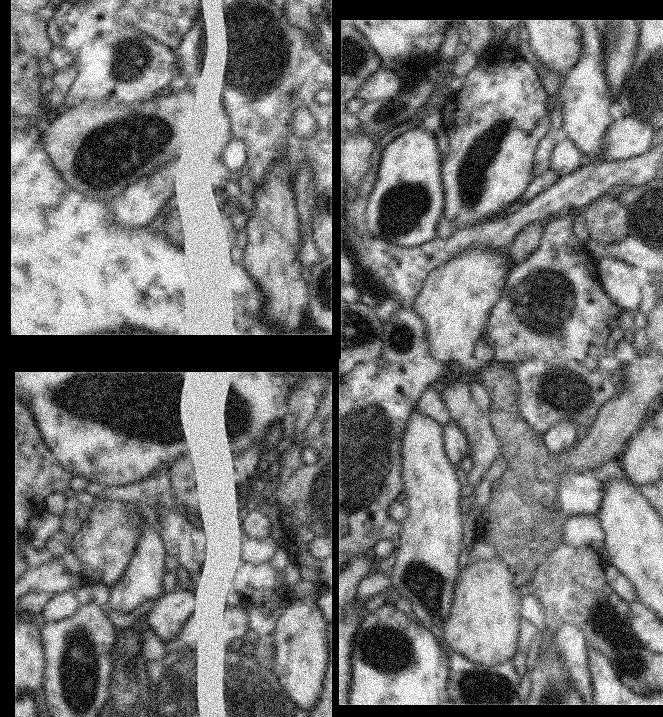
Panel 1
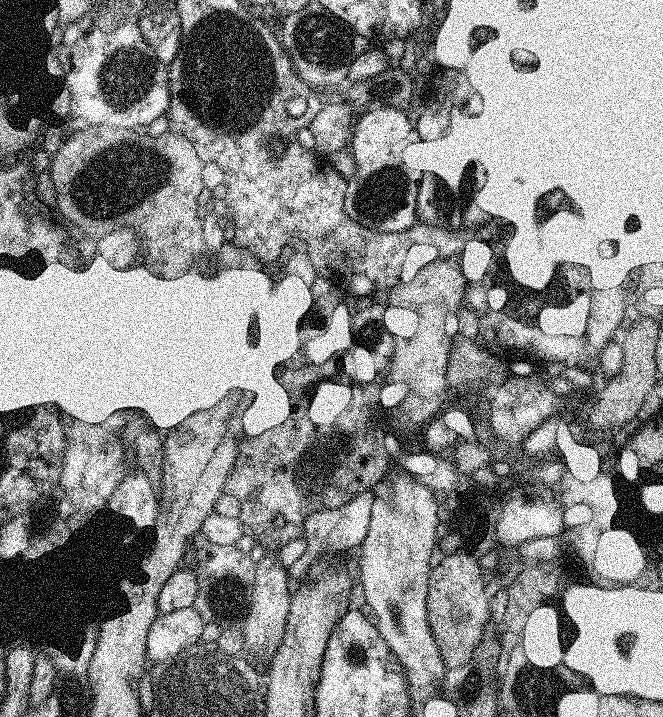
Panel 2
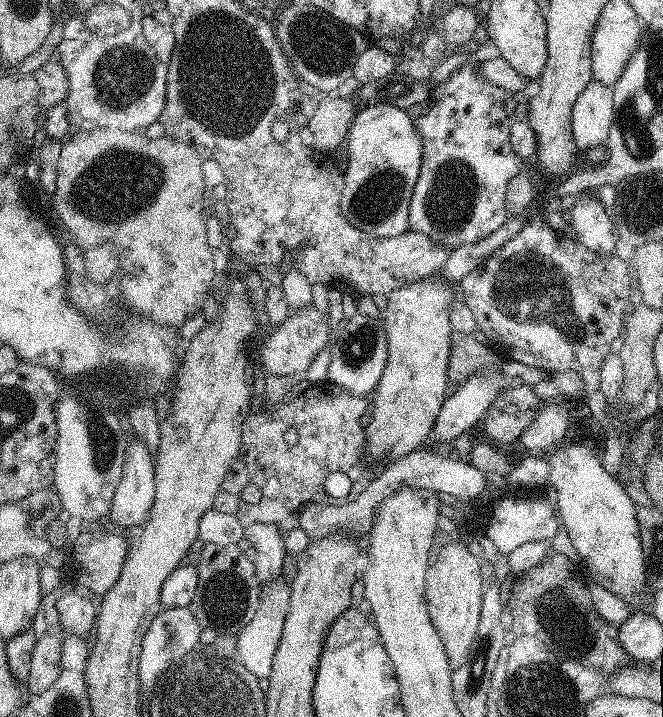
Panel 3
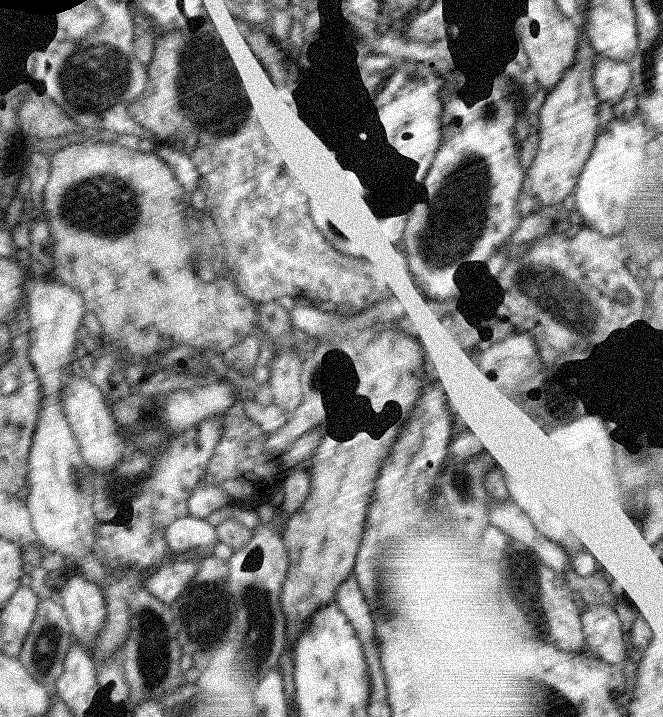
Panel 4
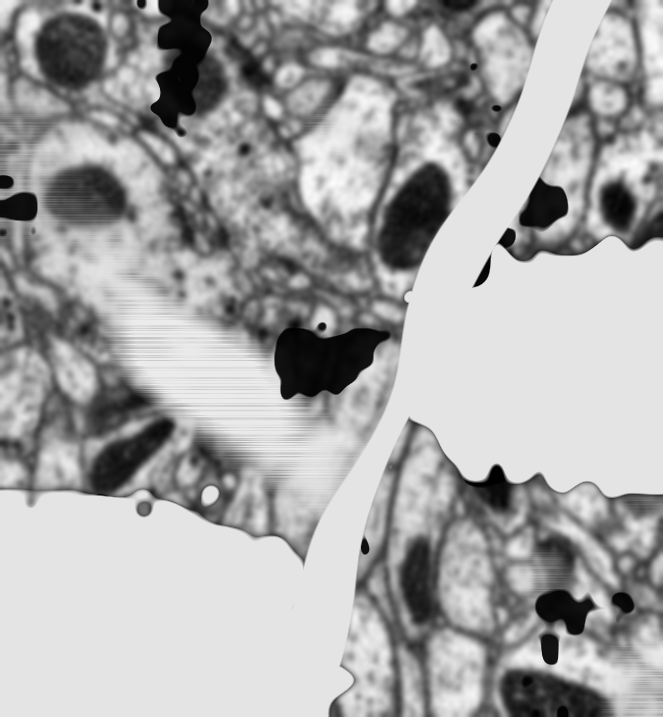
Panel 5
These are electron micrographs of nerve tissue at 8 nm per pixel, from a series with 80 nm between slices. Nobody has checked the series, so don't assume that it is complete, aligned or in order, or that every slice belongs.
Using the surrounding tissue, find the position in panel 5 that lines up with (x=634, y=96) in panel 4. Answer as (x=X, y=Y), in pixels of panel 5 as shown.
(x=637, y=121)

